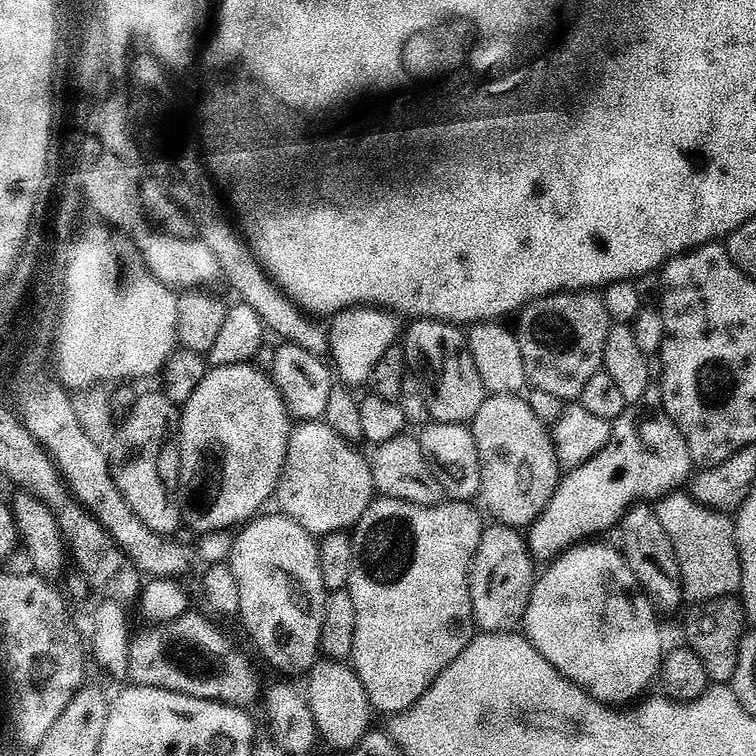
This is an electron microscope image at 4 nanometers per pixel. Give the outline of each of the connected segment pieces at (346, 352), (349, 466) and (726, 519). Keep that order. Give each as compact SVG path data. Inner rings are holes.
M375 306L346 308L331 317L328 328L328 345L335 375L339 379L341 376L345 380L341 381L348 386L367 385L372 375L375 374L377 366L395 349L392 347L395 346L396 339L402 336L400 320L399 315Z
M309 420L293 427L275 499L280 500L279 511L314 538L355 529L377 495L369 457L364 457L356 447L327 422Z
M673 494L663 497L655 505L658 518L672 543L672 556L680 567L678 579L682 592L692 602L704 602L732 598L740 592L742 566L740 551L736 545L736 525L731 515L716 512L702 505L691 495Z

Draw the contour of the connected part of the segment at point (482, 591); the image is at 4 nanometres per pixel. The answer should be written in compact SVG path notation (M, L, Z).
M489 523L482 534L482 542L478 542L472 563L472 578L468 582L472 595L472 616L477 629L484 634L515 633L524 623L537 579L538 568L533 561L532 551L528 549L525 533L505 524Z

